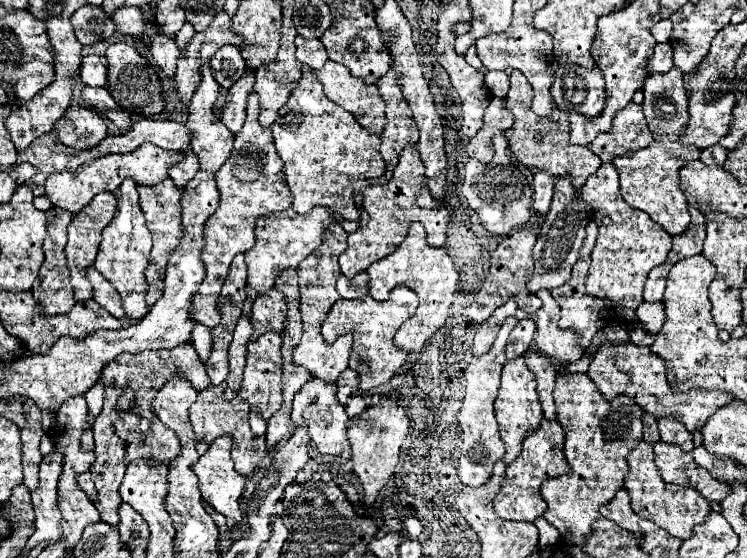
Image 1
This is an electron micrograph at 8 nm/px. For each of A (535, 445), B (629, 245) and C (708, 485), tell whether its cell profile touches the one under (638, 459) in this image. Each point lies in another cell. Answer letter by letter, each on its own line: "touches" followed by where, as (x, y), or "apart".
A: apart
B: apart
C: touches (673, 483)

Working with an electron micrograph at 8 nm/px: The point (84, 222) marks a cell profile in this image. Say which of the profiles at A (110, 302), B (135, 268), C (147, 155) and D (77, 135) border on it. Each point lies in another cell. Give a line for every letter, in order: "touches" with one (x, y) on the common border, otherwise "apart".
A: touches (89, 281)
B: touches (105, 227)
C: touches (92, 199)
D: apart

